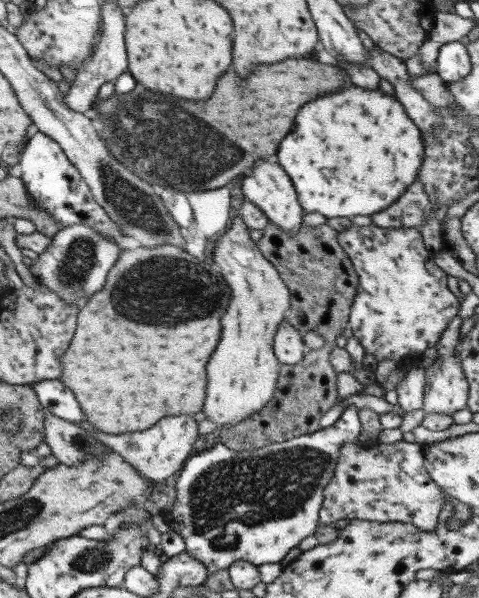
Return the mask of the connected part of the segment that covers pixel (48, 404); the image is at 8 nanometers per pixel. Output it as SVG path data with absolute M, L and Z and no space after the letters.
M42 380L34 382L31 386L46 412L62 417L62 420L70 424L78 425L86 421L74 394L68 388L64 388L60 380Z

